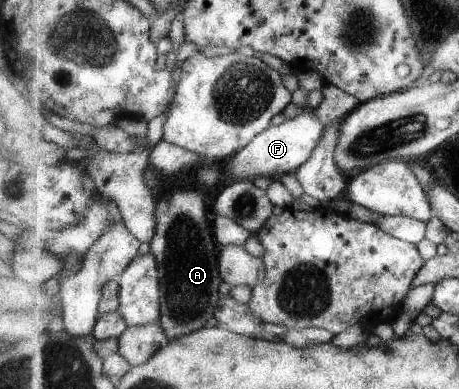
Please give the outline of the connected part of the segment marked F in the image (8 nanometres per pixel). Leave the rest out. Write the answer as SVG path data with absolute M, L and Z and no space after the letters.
M308 107L303 114L295 118L287 118L282 125L269 127L249 146L224 163L221 162L221 166L225 165L225 174L237 176L239 180L245 180L245 178L255 180L257 176L275 178L296 172L312 157L313 151L324 137L325 129L326 126L316 115L316 110Z

